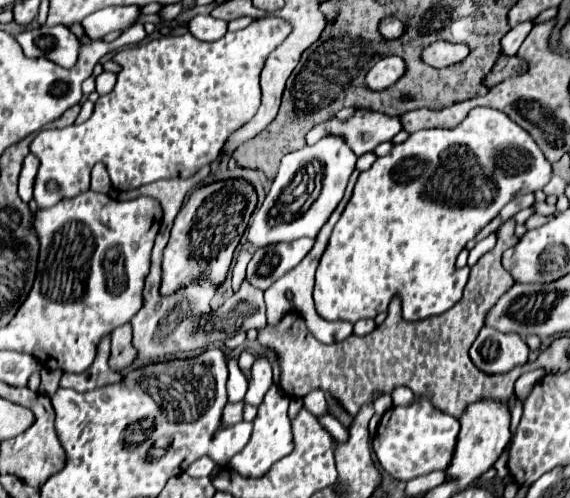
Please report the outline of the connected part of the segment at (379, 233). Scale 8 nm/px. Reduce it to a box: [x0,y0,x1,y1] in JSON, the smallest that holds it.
[314,107,552,323]

